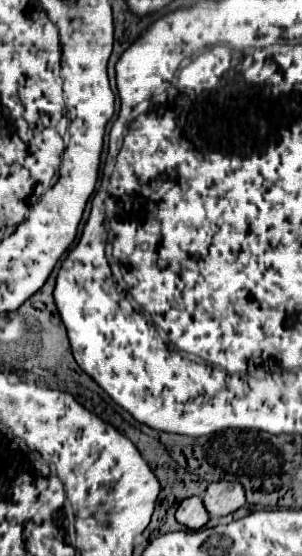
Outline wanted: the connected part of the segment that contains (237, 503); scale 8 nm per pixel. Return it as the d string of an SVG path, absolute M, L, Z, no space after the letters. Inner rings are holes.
M212 482L204 494L204 506L210 516L228 516L244 504L244 488L238 482Z

